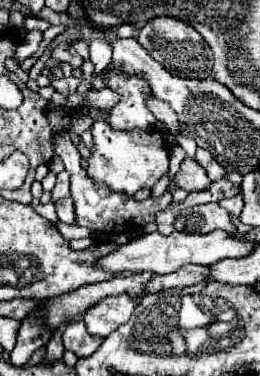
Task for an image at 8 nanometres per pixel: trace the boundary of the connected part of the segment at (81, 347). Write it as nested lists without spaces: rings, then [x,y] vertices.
[[[77,320],[77,324],[69,324],[63,332],[65,350],[77,354],[79,358],[91,356],[101,346],[101,342],[103,342],[103,338],[101,336],[91,336],[85,330],[85,324],[81,320]]]

